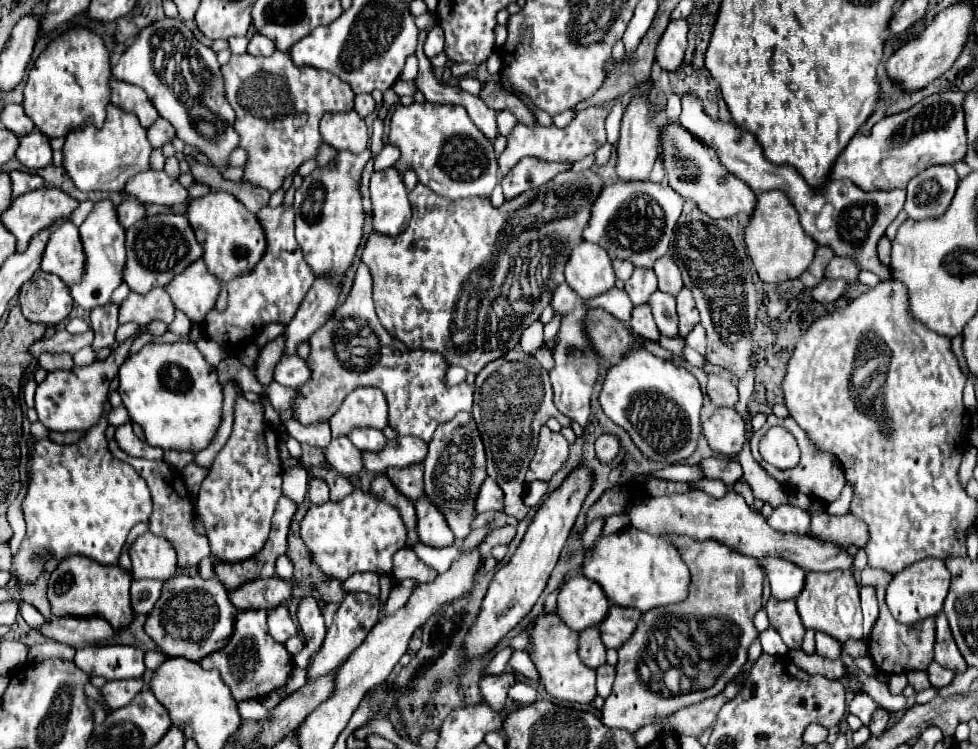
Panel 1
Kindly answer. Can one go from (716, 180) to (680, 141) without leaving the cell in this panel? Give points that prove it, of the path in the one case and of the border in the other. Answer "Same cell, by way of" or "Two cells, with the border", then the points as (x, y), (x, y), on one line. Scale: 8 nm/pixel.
Same cell, by way of (706, 173)

